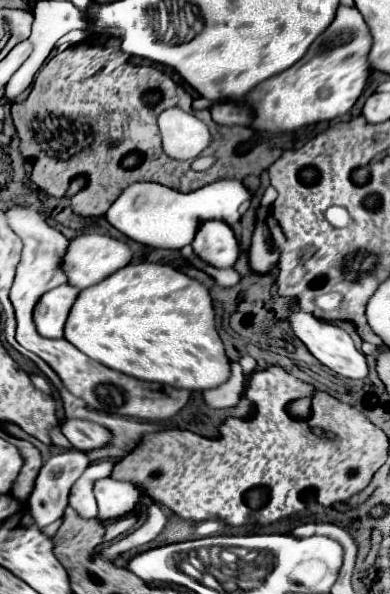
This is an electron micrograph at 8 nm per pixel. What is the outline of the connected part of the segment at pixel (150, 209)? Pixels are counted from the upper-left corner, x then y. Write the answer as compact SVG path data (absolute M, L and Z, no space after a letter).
M234 179L216 181L216 183L210 183L202 189L196 189L192 193L180 193L176 189L168 189L168 187L158 185L158 183L136 183L136 185L130 185L112 203L112 207L106 213L106 221L114 229L118 229L122 235L126 235L128 239L132 239L136 243L142 243L142 245L148 245L148 247L154 247L154 249L182 249L182 247L186 247L194 241L194 237L198 233L198 227L204 221L220 220L229 226L233 226L241 217L238 212L240 203L244 203L246 199L250 199L248 189L240 181L234 181Z

